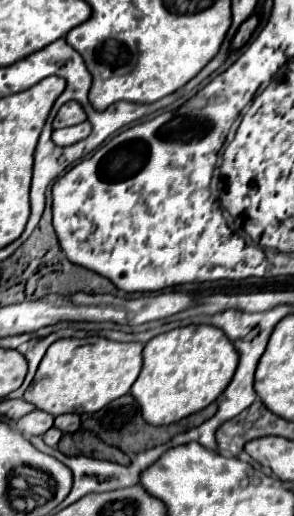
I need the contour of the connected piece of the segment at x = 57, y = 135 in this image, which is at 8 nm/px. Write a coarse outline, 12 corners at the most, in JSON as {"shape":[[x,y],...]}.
{"shape":[[90,123],[56,129],[52,141],[62,147],[86,139]]}

